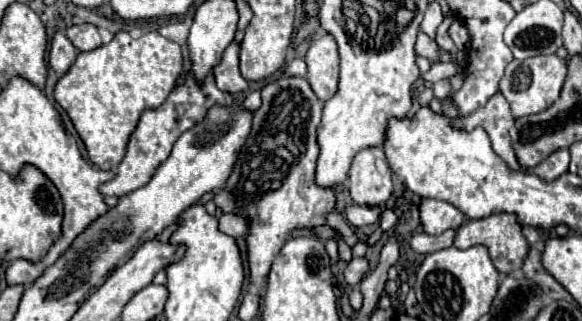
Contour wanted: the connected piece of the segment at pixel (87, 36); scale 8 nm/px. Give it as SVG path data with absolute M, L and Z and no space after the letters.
M83 23L83 25L71 25L67 27L65 35L71 39L71 43L79 49L79 51L91 51L95 47L101 45L101 37L95 25Z

